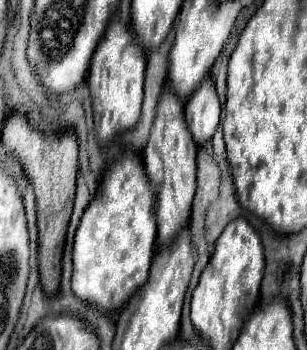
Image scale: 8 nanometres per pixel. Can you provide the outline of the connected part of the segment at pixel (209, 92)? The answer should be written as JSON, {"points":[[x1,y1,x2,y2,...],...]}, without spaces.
{"points":[[206,77,202,85,192,93,184,113,194,141,198,145,210,141,220,123,220,101,210,77]]}

